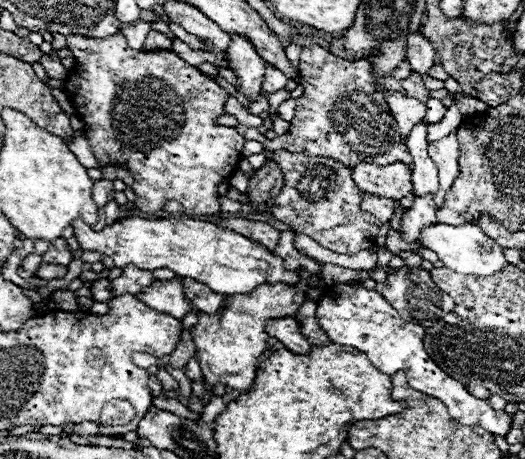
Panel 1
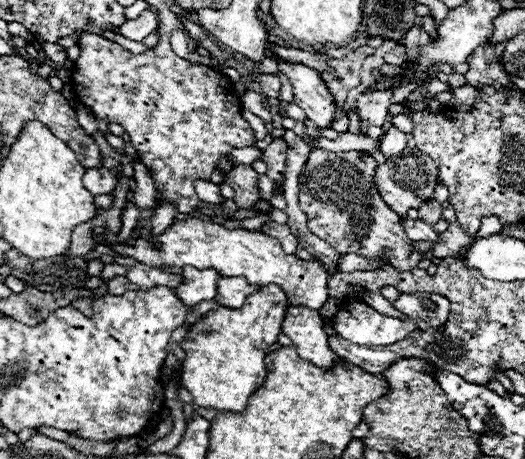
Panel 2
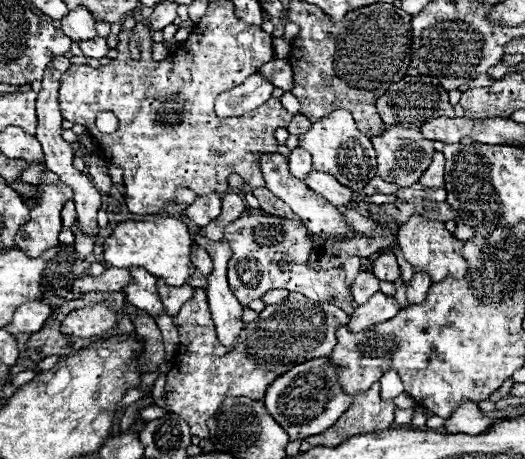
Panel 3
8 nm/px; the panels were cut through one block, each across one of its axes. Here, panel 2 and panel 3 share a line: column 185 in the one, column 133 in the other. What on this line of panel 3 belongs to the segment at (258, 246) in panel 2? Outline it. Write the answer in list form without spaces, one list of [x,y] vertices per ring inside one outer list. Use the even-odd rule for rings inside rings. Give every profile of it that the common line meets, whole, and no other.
[[[154,216],[146,222],[126,220],[120,222],[104,246],[104,260],[116,268],[146,268],[152,276],[164,278],[170,286],[182,286],[194,274],[192,264],[192,236],[188,226],[170,216]]]

